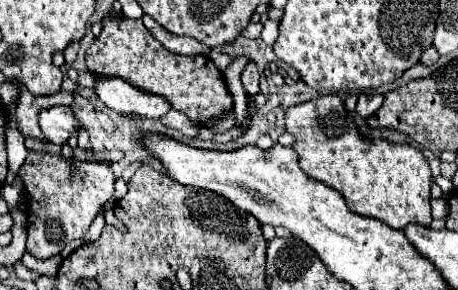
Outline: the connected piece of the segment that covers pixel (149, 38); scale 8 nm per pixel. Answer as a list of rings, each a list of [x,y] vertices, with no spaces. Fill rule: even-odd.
[[[105,17],[101,35],[87,49],[85,61],[89,71],[95,75],[117,75],[139,89],[167,97],[173,109],[183,111],[191,121],[199,125],[207,125],[215,115],[229,111],[233,105],[233,97],[227,91],[225,79],[215,63],[213,69],[205,69],[209,59],[203,55],[187,57],[171,53],[139,19]]]

